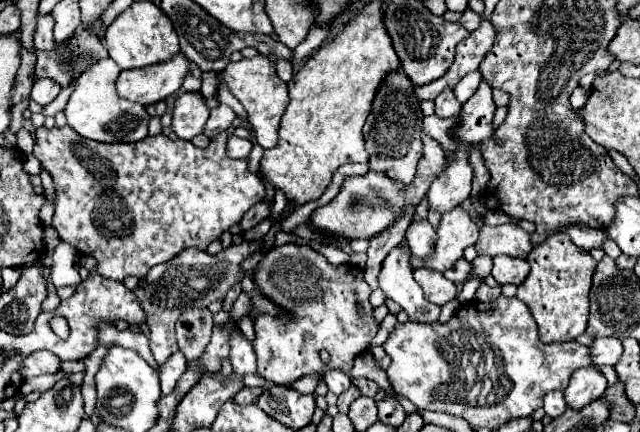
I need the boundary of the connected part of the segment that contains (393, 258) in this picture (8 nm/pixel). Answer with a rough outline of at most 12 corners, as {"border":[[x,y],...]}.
{"border":[[397,245],[379,273],[383,293],[411,321],[439,319],[413,279],[411,251]]}

